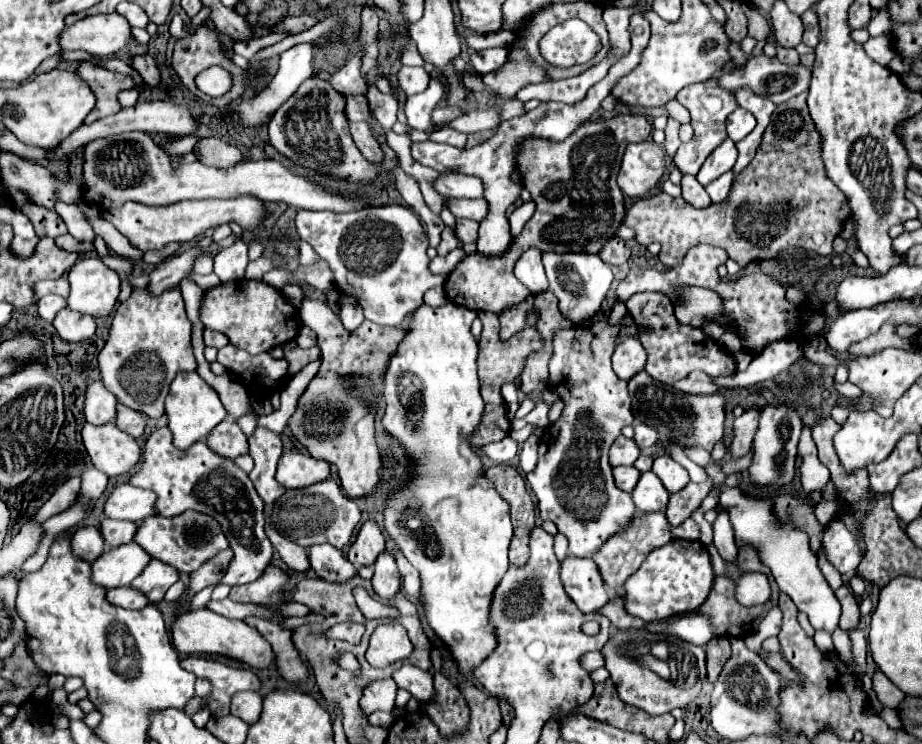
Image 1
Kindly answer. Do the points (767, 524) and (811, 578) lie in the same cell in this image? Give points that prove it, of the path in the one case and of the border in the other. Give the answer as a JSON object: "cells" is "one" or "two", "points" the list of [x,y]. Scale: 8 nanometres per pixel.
{"cells":"one","points":[[789,556]]}

